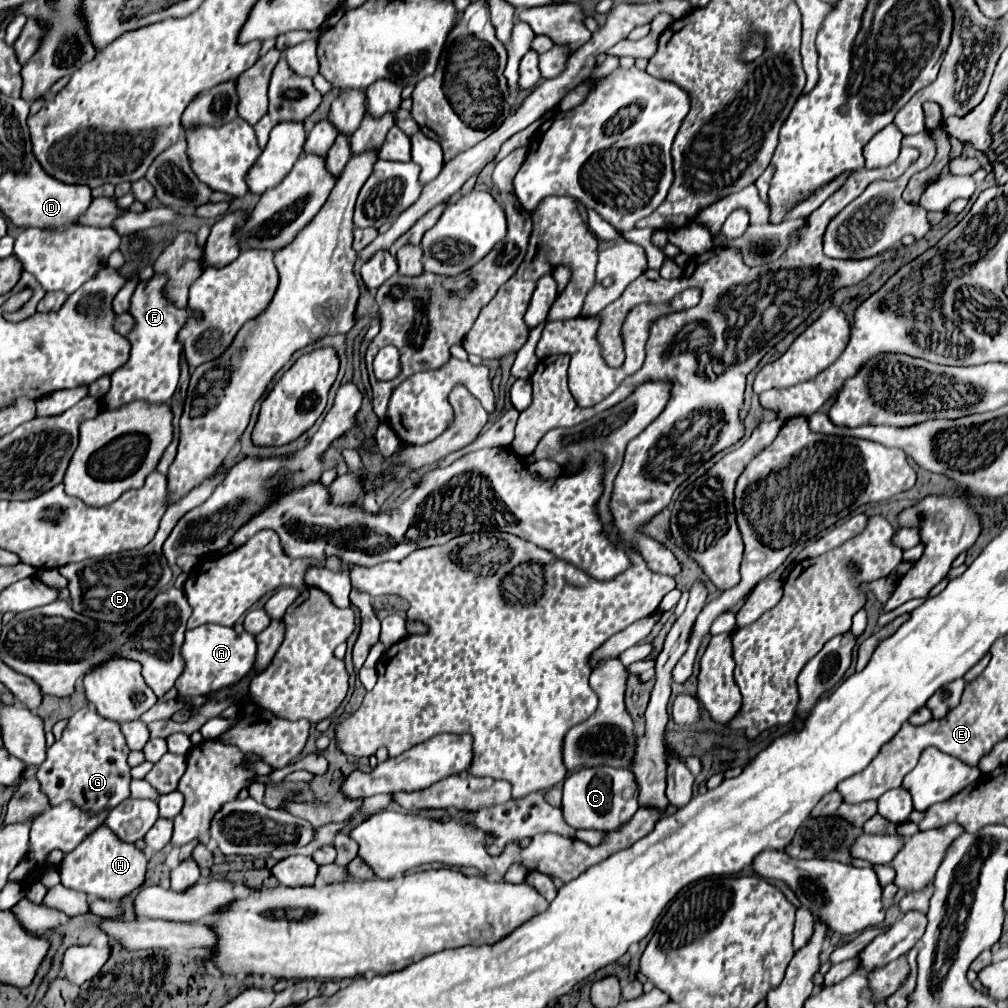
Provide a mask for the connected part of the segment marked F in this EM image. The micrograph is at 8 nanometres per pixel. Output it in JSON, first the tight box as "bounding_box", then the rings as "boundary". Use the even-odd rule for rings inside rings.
{"bounding_box":[104,274,200,408],"boundary":[[[154,274],[150,280],[138,282],[128,312],[134,318],[134,328],[126,336],[132,350],[130,360],[112,374],[112,388],[104,396],[104,408],[120,408],[134,400],[148,400],[154,404],[164,404],[172,398],[178,376],[180,376],[180,354],[182,344],[178,340],[178,332],[190,318],[200,318],[200,312],[186,307],[177,308],[168,300],[163,288],[168,281],[165,274]]]}

